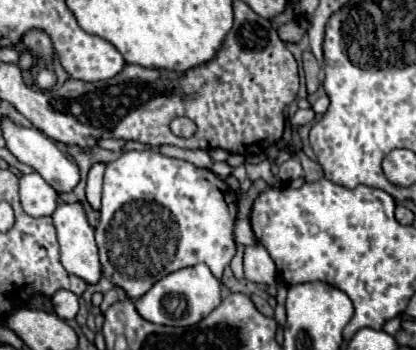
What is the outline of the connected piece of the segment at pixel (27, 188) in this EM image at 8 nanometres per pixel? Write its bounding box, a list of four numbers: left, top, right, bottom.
[20,174,58,216]

